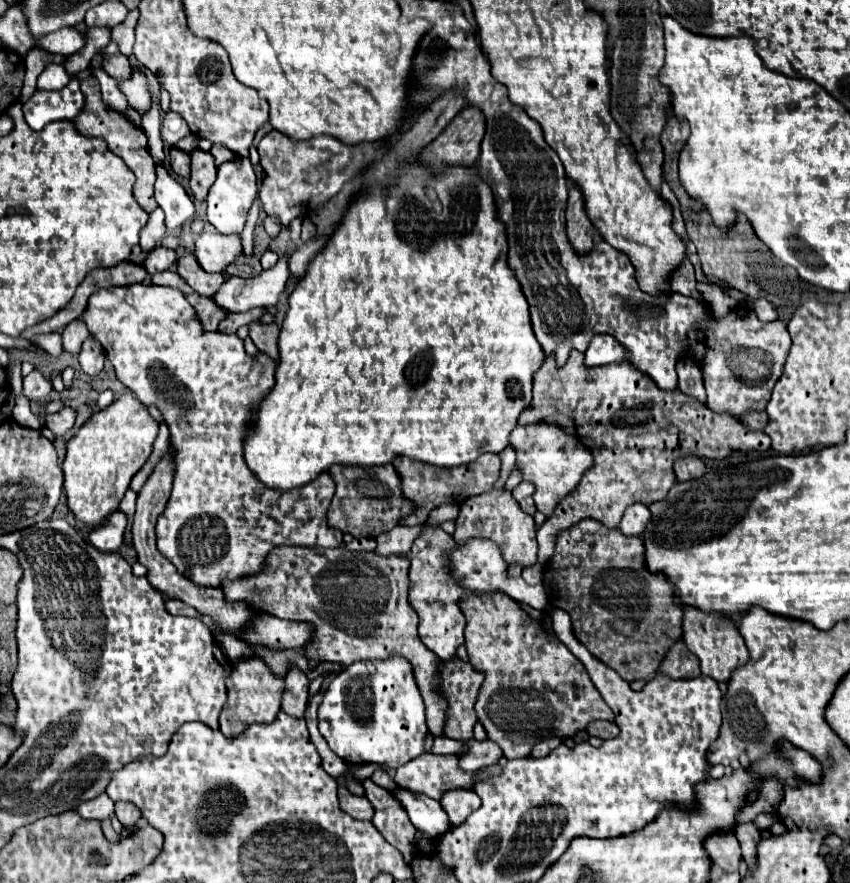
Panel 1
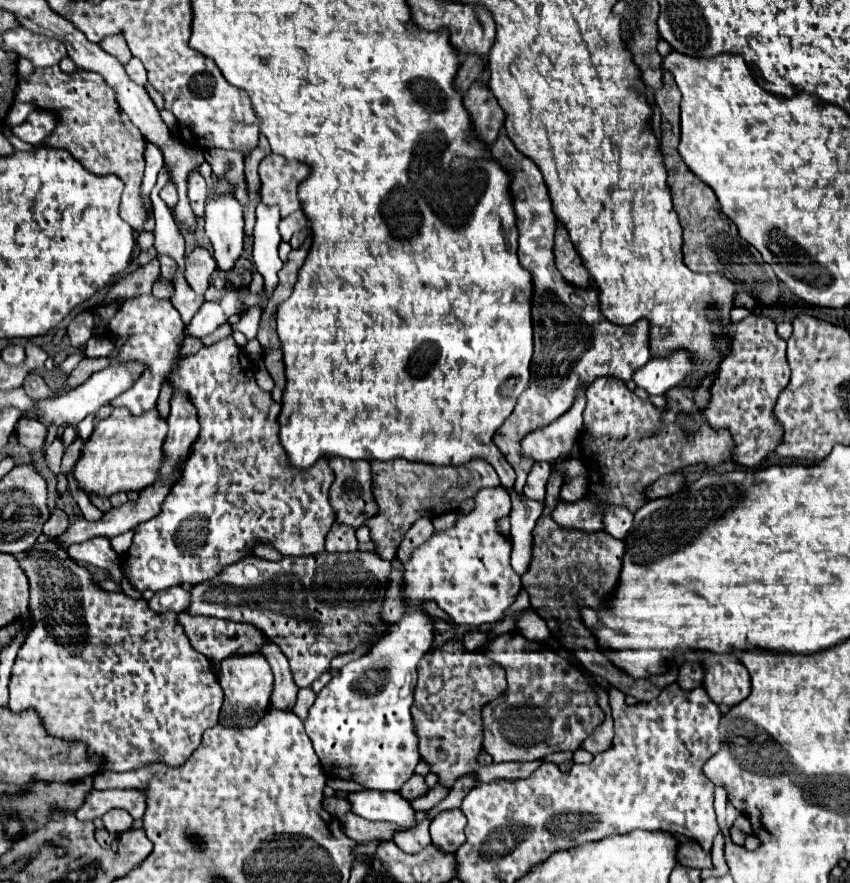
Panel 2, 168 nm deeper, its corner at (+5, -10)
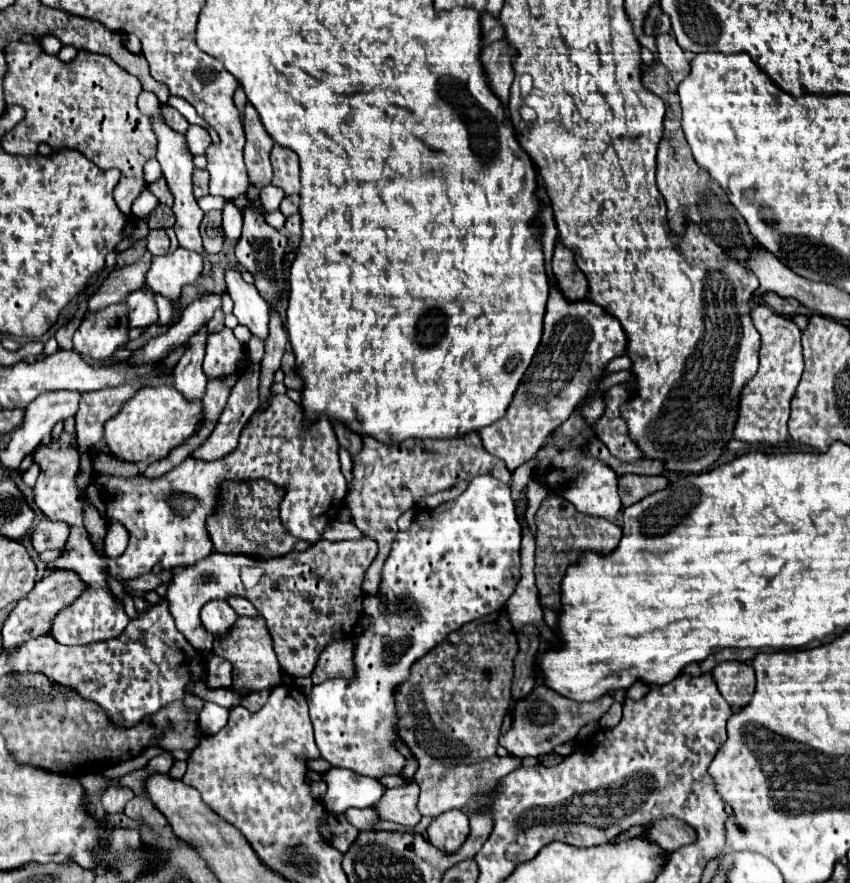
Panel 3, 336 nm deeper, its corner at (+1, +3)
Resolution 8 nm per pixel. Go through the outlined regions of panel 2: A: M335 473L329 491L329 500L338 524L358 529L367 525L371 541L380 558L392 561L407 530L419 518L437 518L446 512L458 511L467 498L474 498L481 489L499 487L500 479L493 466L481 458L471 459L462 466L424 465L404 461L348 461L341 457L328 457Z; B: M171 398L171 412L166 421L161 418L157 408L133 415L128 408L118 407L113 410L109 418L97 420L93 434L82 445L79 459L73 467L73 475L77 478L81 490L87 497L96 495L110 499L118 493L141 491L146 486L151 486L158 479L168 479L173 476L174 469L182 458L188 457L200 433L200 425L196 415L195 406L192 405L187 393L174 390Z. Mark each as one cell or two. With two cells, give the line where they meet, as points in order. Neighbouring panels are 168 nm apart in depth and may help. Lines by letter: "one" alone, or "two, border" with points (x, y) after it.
A: two, border (370, 461), (371, 490), (377, 512), (366, 524)
B: two, border (166, 420), (167, 432), (162, 443), (163, 460), (159, 465), (158, 472), (161, 478)

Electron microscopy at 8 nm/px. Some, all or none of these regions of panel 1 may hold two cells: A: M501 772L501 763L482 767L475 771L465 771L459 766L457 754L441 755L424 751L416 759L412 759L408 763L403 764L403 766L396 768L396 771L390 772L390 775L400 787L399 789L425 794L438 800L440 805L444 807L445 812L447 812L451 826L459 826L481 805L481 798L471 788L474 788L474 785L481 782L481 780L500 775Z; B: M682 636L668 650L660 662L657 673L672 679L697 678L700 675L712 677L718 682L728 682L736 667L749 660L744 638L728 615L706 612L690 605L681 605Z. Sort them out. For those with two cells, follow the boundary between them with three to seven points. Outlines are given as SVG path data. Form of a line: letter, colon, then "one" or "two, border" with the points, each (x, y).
A: two, border (470, 789), (453, 787), (448, 789), (439, 801)
B: two, border (682, 638), (687, 649), (699, 661), (702, 674)

